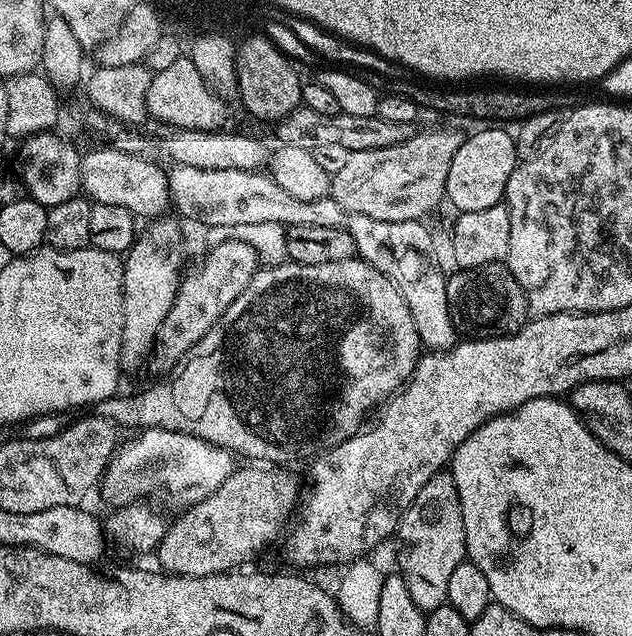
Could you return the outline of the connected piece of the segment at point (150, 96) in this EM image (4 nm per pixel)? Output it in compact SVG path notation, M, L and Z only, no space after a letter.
M184 55L177 63L165 67L165 71L154 74L147 92L147 112L156 117L161 124L171 129L192 129L193 131L209 131L214 133L222 130L227 121L228 102L201 79L201 71L191 62L190 56Z

